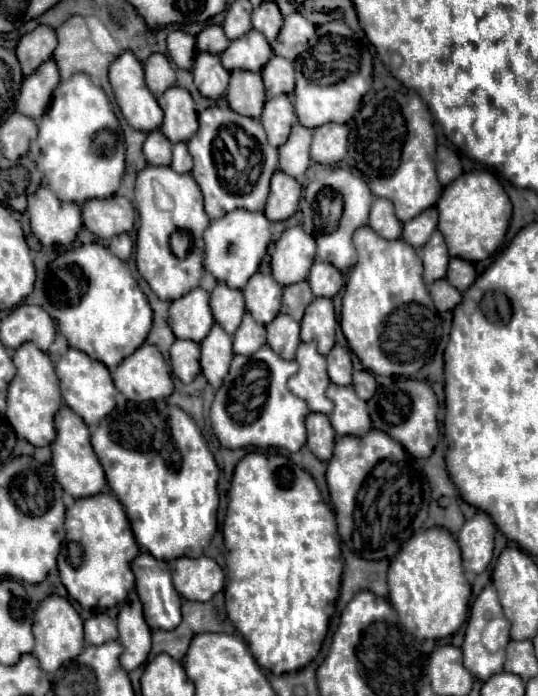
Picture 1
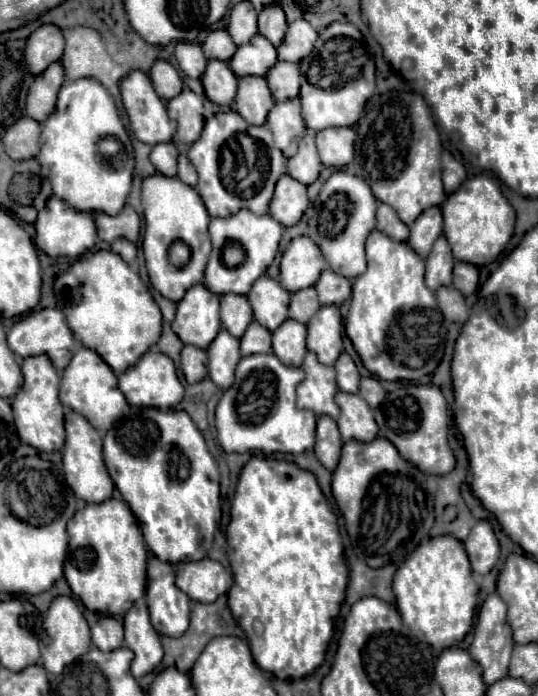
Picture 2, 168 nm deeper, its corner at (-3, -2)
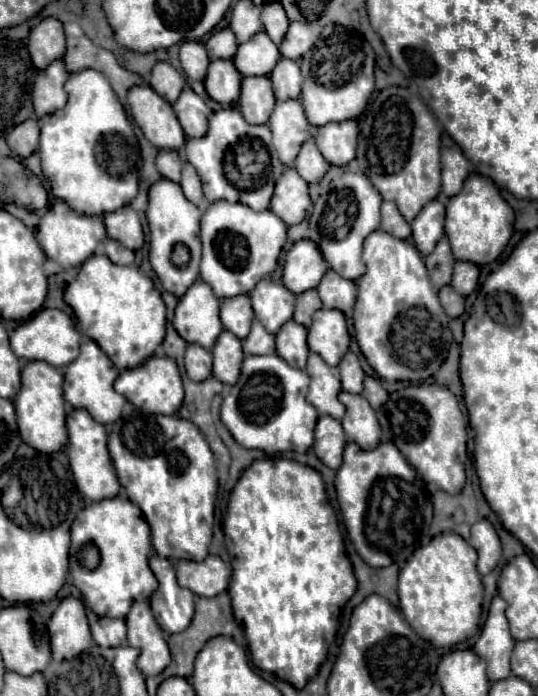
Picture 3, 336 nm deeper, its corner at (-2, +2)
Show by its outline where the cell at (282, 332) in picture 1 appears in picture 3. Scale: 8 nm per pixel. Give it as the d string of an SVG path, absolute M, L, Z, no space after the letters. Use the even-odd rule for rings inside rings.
M296 321L284 323L282 329L276 335L276 351L292 367L304 369L306 367L306 359L308 359L306 327L298 325Z

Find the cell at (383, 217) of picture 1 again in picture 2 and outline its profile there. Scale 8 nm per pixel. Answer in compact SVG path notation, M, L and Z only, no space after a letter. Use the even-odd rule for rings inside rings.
M379 203L377 229L383 231L385 235L391 235L391 239L395 241L407 241L407 235L409 235L407 225L395 215L395 209L387 203Z

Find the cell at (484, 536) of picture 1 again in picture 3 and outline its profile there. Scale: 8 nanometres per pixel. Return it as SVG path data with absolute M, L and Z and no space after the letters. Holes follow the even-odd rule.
M482 519L478 523L472 525L472 537L470 537L470 545L476 549L478 553L478 571L480 575L490 573L502 555L502 545L500 545L500 537L494 531L492 523Z

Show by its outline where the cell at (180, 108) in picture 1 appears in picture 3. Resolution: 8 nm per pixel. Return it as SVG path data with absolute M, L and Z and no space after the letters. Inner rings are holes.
M186 87L182 91L178 101L174 103L174 111L176 111L176 117L178 117L186 137L202 137L202 135L206 135L210 109L202 101L202 97L198 97L190 87Z

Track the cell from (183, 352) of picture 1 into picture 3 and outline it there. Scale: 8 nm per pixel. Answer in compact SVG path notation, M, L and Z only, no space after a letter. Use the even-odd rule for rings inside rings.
M188 345L186 349L186 373L192 381L204 381L212 375L212 355L200 345Z

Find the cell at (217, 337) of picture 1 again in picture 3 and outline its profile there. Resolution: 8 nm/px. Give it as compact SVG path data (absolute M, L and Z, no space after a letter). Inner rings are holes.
M222 331L212 349L212 355L214 355L212 375L226 385L234 385L238 381L244 359L242 341L236 335L230 335L230 331Z

